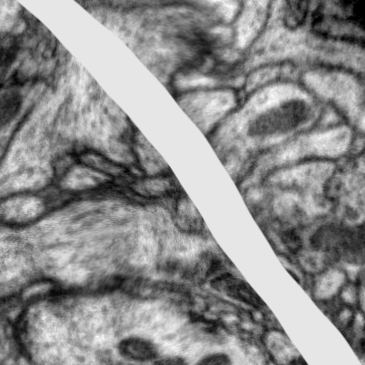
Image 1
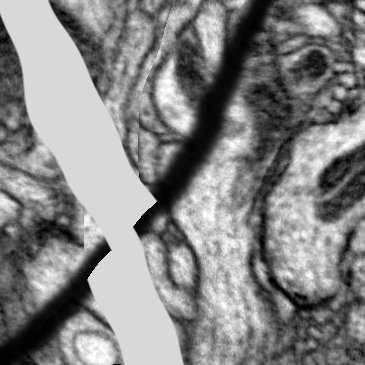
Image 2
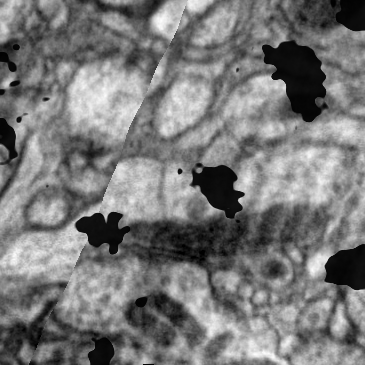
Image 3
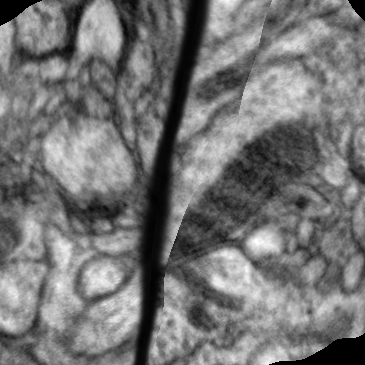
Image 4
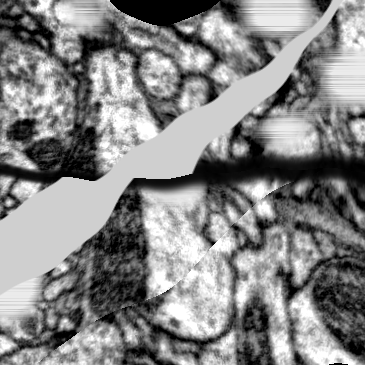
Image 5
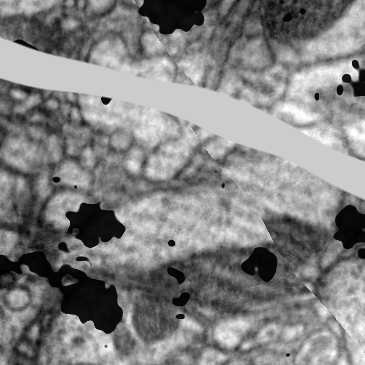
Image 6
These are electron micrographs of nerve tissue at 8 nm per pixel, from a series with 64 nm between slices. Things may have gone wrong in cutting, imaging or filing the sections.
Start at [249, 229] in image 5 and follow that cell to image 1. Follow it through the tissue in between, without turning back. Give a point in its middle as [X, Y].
[190, 212]

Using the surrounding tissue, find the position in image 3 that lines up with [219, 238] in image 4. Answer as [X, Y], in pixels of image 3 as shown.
[200, 254]

